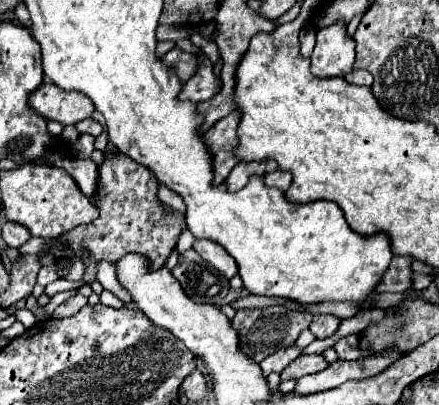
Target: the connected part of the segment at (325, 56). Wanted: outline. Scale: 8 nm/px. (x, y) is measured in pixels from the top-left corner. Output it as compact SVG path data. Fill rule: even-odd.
M337 21L317 31L317 45L311 55L315 77L345 77L355 61L355 41L347 35L347 25Z

